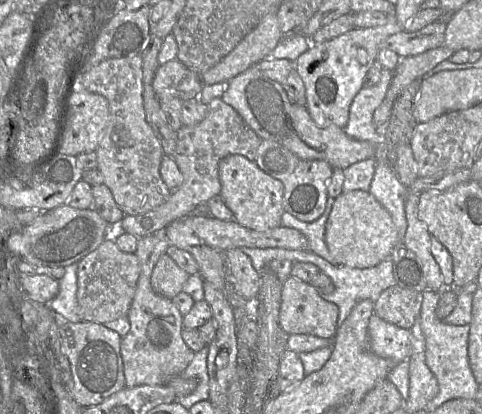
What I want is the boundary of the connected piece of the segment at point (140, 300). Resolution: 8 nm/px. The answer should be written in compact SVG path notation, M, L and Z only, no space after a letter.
M164 232L140 237L136 255L140 262L141 274L127 318L130 331L122 337L120 351L124 366L125 386L158 386L180 375L191 363L195 353L182 339L183 316L171 299L155 293L150 278L155 264L171 245Z

